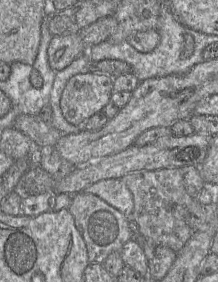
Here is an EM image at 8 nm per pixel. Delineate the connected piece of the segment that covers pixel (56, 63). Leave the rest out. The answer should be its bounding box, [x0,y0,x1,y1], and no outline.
[47,33,87,72]

